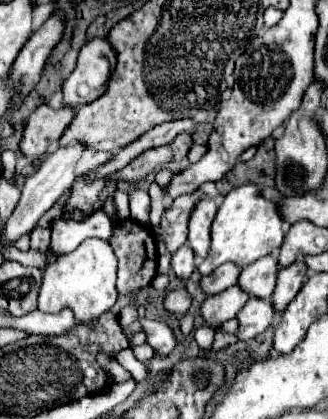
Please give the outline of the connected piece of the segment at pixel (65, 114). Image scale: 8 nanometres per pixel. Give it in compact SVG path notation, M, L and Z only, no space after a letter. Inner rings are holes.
M48 106L36 108L24 124L22 140L18 144L20 156L28 160L36 160L42 154L46 154L48 148L52 148L58 142L66 126L72 122L74 114L76 114L74 110L66 110L66 108L60 110L52 110Z

